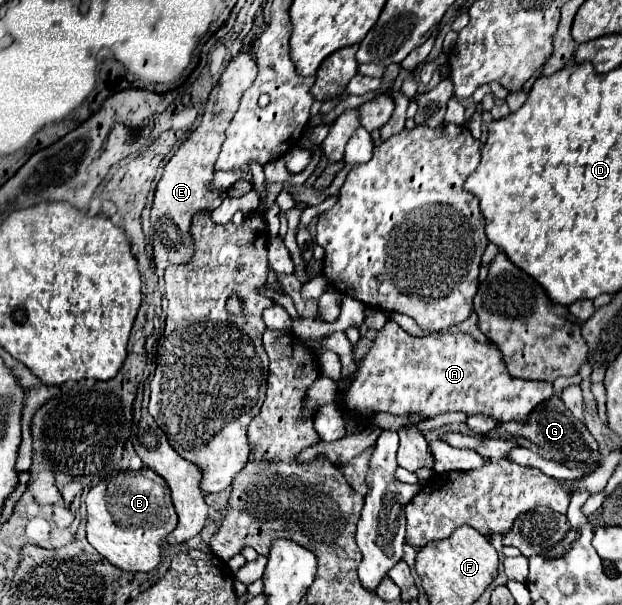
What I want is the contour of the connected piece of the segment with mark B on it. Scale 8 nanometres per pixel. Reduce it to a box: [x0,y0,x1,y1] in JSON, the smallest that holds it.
[86,468,178,572]

